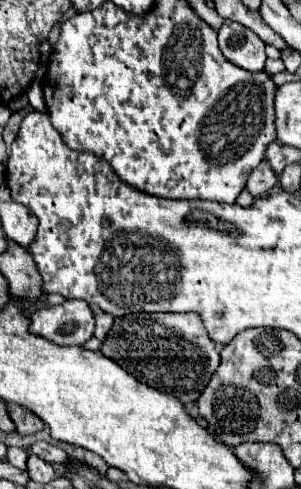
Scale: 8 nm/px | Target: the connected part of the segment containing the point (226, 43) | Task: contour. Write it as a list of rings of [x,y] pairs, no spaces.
[[[224,21],[218,31],[220,49],[226,55],[228,61],[234,65],[248,69],[248,71],[262,71],[266,63],[264,43],[260,37],[256,37],[248,27],[236,23],[236,21]]]

